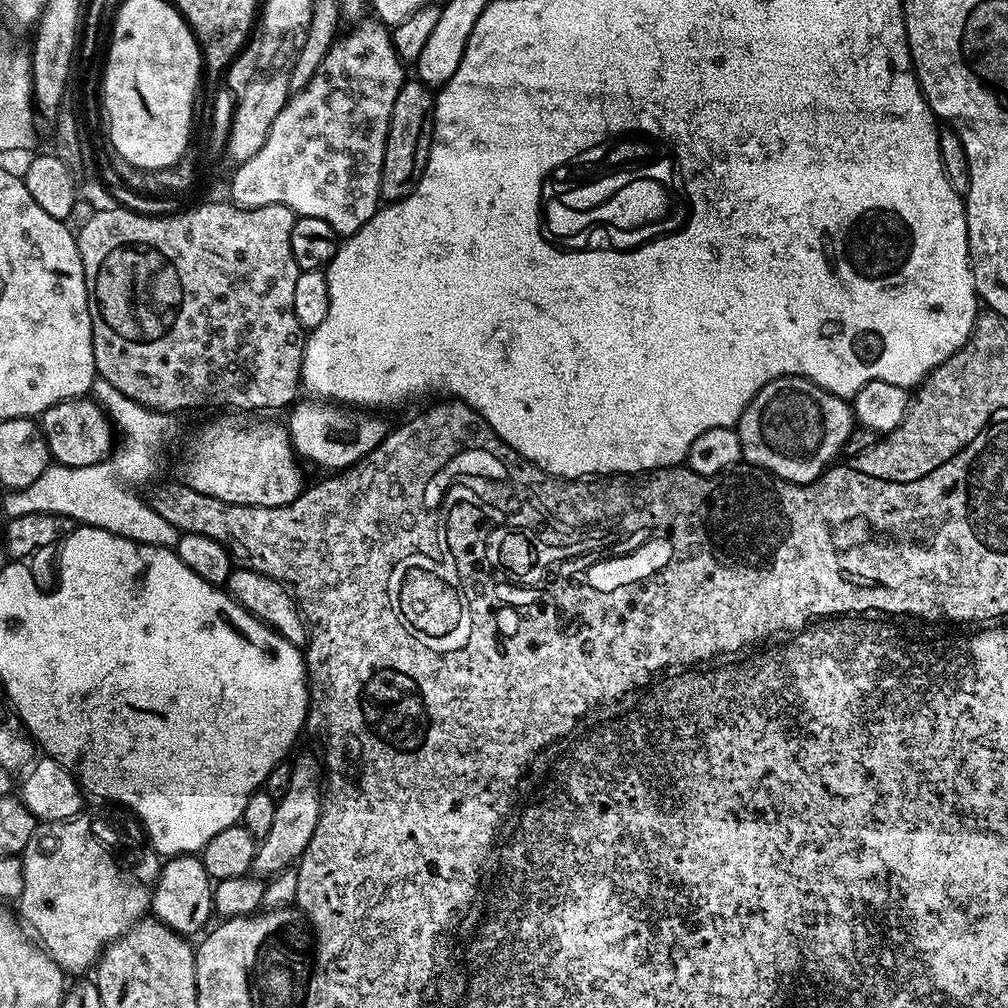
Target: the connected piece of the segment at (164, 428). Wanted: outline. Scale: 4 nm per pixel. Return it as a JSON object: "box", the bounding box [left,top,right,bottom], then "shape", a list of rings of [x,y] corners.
{"box":[4,379,181,545],"shape":[[[97,379],[94,385],[94,399],[105,412],[108,413],[109,420],[112,421],[117,433],[124,432],[124,441],[119,441],[118,447],[109,455],[108,459],[94,466],[85,468],[61,468],[50,466],[42,474],[42,478],[35,480],[30,486],[26,486],[21,492],[8,492],[4,500],[5,517],[11,518],[22,514],[58,514],[71,520],[75,520],[77,525],[89,528],[105,528],[119,536],[128,536],[132,540],[141,540],[144,544],[171,545],[181,537],[181,532],[172,523],[153,512],[151,505],[139,500],[134,493],[128,492],[124,485],[124,480],[130,484],[144,484],[156,472],[156,463],[160,460],[160,451],[164,448],[167,440],[172,440],[176,436],[176,424],[171,415],[166,412],[154,412],[152,409],[126,398],[110,382]]]}

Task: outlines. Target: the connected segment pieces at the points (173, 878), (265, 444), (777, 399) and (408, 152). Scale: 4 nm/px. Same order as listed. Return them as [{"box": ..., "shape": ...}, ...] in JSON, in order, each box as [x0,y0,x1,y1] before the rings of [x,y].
[{"box":[150,855,213,938],"shape":[[[199,855],[173,856],[165,859],[163,863],[156,876],[156,885],[153,883],[150,888],[151,915],[165,924],[170,931],[185,938],[192,938],[208,919],[213,919],[213,881],[206,874]]]},{"box":[181,422,306,508],"shape":[[[214,422],[198,431],[184,460],[181,481],[196,493],[219,498],[232,505],[273,508],[296,501],[306,481],[291,446],[288,430],[260,422],[242,426],[236,422]]]},{"box":[735,376,853,484],"shape":[[[783,376],[758,390],[758,394],[745,406],[735,430],[742,442],[745,465],[770,472],[791,484],[812,484],[837,459],[835,456],[843,453],[844,443],[850,438],[853,427],[852,405],[845,397],[835,396],[802,376]]]},{"box":[381,78,435,201],"shape":[[[418,78],[405,79],[402,90],[398,90],[398,98],[394,98],[394,110],[390,114],[386,150],[382,158],[381,201],[405,200],[418,186],[426,170],[432,145],[432,119],[435,109],[433,89]]]}]

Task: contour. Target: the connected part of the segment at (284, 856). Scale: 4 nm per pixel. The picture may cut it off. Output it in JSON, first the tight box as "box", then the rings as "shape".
{"box":[252,755,322,878],"shape":[[[319,755],[300,756],[290,764],[290,782],[278,797],[274,810],[274,823],[259,841],[252,872],[260,878],[272,878],[295,865],[303,856],[314,826],[320,817],[322,803],[322,760]]]}

